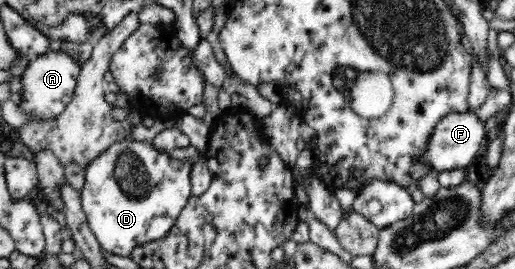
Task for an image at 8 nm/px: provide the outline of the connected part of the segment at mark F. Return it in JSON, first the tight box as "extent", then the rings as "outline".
{"extent":[424,111,486,172],"outline":[[[473,111],[456,112],[448,114],[447,117],[442,118],[442,121],[436,126],[428,150],[424,154],[424,161],[430,163],[433,172],[444,172],[455,169],[467,168],[476,158],[482,140],[486,136],[485,122]]]}

